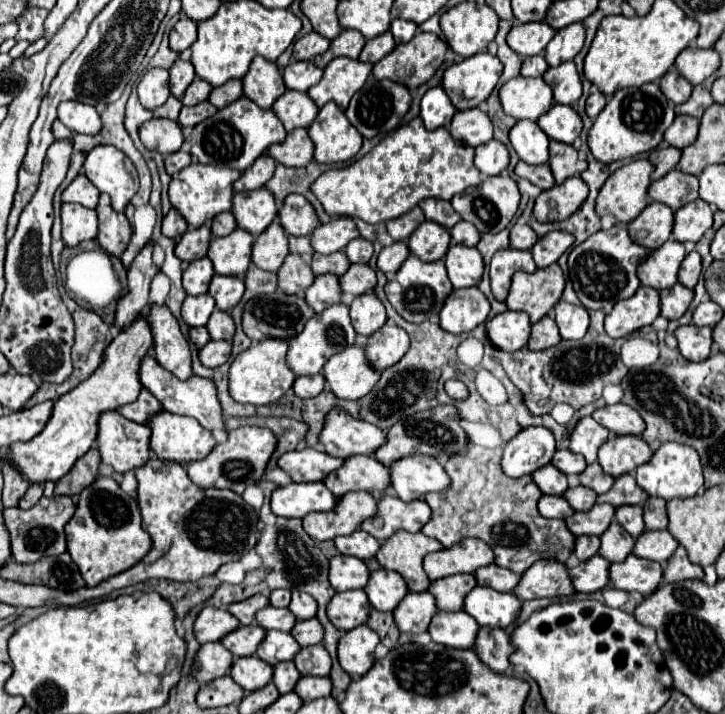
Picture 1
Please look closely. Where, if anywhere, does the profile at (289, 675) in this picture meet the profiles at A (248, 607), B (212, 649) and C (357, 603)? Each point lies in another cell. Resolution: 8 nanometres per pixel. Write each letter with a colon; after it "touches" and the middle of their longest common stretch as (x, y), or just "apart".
A: apart
B: apart
C: apart

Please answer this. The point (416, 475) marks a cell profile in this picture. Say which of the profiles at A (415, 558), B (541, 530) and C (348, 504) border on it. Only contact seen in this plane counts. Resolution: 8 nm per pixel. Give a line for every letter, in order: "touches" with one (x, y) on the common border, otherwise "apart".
A: apart
B: touches (441, 491)
C: apart

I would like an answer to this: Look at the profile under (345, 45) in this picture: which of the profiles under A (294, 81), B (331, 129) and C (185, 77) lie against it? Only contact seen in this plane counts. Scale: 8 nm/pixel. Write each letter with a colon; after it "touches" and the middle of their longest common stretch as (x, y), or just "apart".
A: touches (317, 65)
B: apart
C: apart

